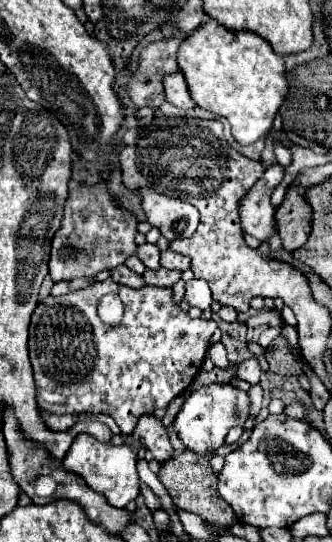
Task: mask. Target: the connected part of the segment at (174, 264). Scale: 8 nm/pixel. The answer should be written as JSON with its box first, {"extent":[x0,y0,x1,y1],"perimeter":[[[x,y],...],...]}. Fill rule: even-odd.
{"extent":[160,250,190,272],"perimeter":[[[166,250],[160,256],[160,266],[162,268],[170,268],[170,270],[184,272],[184,270],[190,268],[190,258],[188,256],[182,256],[182,254],[174,252],[174,250]]]}

